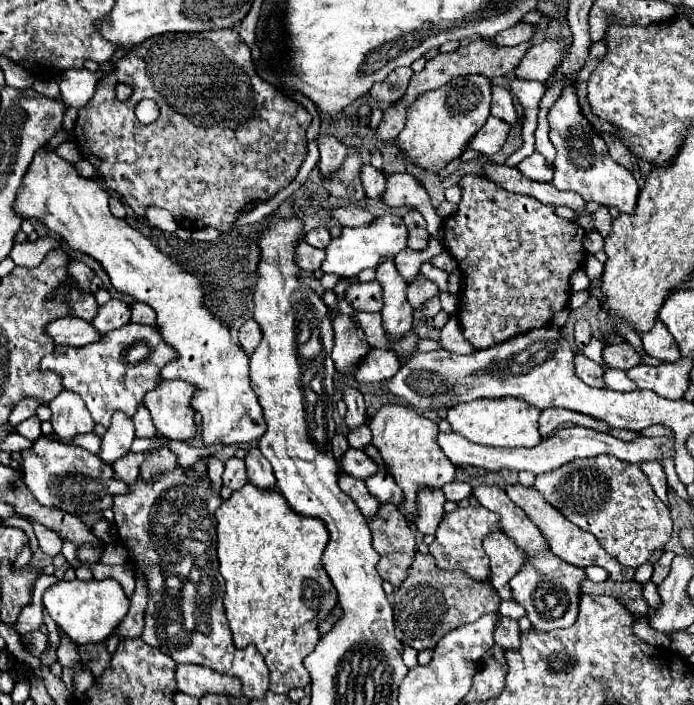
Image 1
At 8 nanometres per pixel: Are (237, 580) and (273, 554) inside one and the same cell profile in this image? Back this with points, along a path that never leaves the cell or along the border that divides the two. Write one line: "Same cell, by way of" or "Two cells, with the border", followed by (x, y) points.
Same cell, by way of (262, 573)

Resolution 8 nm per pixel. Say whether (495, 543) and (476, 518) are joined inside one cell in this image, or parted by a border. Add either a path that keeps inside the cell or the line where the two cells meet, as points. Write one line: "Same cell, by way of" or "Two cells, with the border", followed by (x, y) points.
Two cells, with the border (489, 581), (490, 561), (483, 549), (482, 542), (485, 540), (485, 537), (489, 536), (489, 533), (501, 532)

